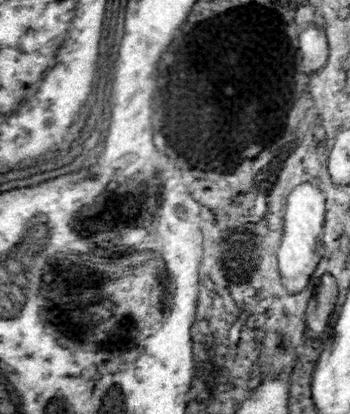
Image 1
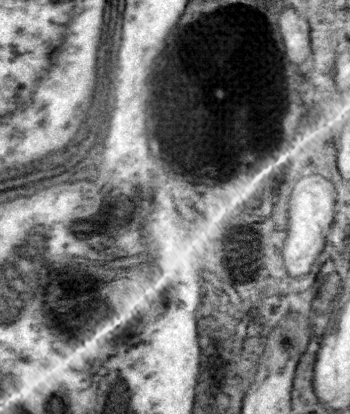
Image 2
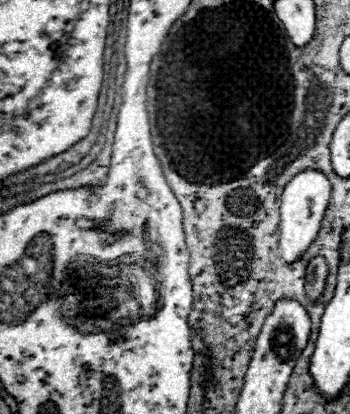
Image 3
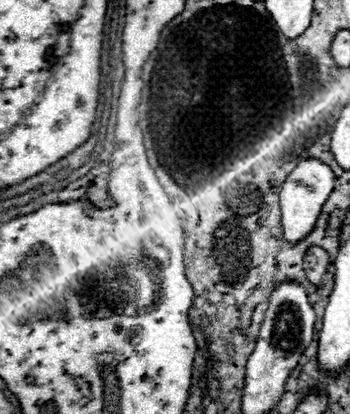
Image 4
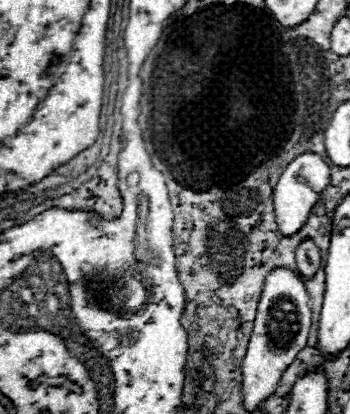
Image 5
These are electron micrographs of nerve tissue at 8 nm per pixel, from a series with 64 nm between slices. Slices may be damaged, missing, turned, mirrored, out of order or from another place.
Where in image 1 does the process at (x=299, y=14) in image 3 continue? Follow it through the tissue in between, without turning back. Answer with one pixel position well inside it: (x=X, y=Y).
(x=314, y=51)

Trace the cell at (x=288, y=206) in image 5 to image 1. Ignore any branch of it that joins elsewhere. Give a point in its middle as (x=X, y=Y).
(x=303, y=220)

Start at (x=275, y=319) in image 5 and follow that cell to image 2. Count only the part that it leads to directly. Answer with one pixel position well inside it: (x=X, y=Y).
(x=267, y=406)

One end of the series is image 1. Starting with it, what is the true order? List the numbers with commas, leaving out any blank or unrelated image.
1, 2, 3, 4, 5

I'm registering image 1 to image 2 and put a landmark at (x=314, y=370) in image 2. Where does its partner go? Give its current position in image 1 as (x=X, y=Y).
(x=312, y=376)

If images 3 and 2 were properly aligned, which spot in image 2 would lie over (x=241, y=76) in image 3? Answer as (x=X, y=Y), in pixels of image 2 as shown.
(x=236, y=80)

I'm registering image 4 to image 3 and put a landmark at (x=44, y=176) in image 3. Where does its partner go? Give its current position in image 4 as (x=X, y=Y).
(x=40, y=178)

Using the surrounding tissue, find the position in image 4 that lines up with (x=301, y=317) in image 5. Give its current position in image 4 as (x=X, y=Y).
(x=305, y=315)

